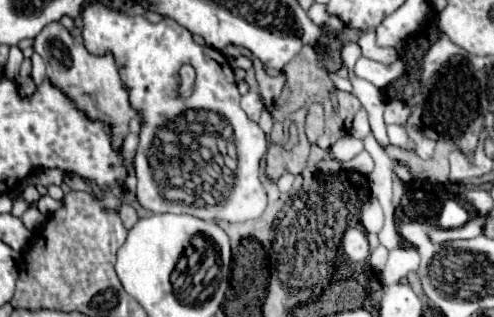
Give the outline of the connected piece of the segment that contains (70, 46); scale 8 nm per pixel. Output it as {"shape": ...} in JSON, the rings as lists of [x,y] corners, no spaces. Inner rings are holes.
{"shape":[[[49,23],[35,37],[35,51],[47,63],[47,79],[53,87],[57,87],[67,99],[73,101],[77,111],[83,111],[91,121],[101,121],[111,131],[111,145],[115,151],[123,147],[123,141],[129,133],[129,121],[137,117],[137,113],[129,107],[127,91],[117,75],[117,65],[111,55],[89,55],[81,37],[71,37],[69,31],[61,23]]]}

